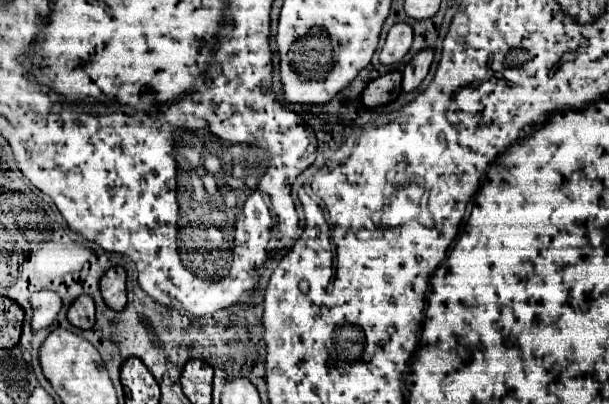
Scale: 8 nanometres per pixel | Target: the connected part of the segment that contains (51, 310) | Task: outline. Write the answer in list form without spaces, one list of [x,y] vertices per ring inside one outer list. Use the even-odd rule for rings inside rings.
[[[38,291],[38,293],[32,293],[30,305],[32,305],[32,313],[34,313],[32,329],[38,331],[38,329],[48,327],[56,319],[56,315],[62,307],[62,301],[60,301],[58,293],[54,293],[54,291]]]

